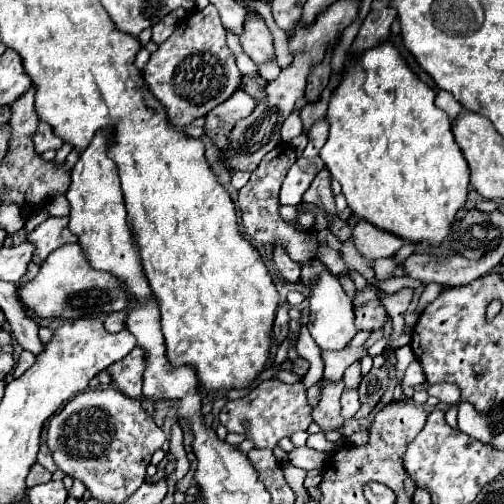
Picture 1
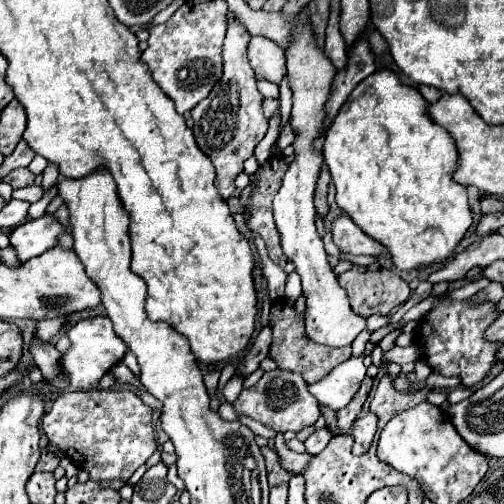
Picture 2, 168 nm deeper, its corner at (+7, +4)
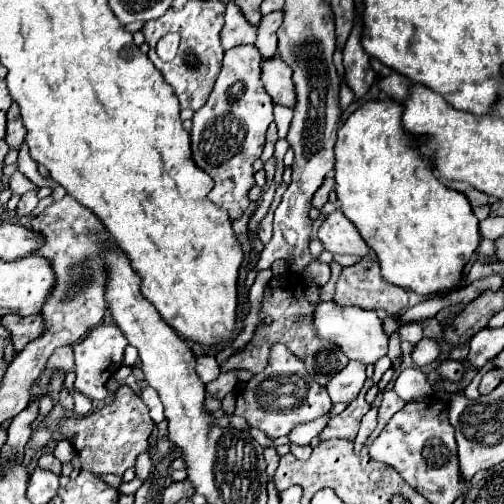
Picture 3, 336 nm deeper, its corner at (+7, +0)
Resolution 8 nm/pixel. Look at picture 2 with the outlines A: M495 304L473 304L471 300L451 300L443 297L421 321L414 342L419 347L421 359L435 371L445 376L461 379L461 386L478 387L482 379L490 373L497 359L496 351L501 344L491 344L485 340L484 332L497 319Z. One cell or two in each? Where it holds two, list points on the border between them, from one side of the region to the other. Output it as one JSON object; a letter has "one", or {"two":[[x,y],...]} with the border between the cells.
{"A":"one"}

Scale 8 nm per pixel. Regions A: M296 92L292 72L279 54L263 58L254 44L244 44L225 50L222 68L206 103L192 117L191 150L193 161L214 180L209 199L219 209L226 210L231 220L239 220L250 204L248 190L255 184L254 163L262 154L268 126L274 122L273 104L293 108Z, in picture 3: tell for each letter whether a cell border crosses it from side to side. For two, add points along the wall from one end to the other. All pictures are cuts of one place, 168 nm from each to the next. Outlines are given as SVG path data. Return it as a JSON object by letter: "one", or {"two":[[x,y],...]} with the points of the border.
{"A":{"two":[[263,58],[260,65],[259,81],[273,103]]}}

